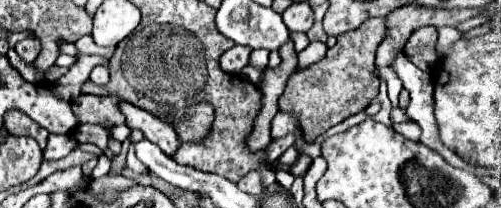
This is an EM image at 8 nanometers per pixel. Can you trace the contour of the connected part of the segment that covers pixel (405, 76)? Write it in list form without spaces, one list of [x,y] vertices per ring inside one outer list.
[[[403,49],[395,51],[391,69],[397,73],[397,77],[403,81],[403,87],[411,93],[411,101],[409,107],[405,109],[407,117],[417,121],[423,129],[421,135],[421,143],[425,143],[429,149],[437,151],[443,155],[443,159],[447,163],[451,163],[453,167],[461,167],[467,169],[475,175],[483,175],[481,167],[473,167],[465,161],[461,161],[453,151],[449,151],[437,137],[437,127],[435,127],[435,119],[433,119],[433,77],[421,69],[417,69],[407,55],[403,53]]]

